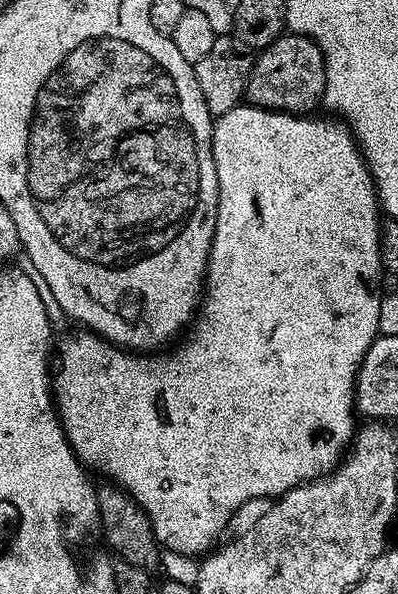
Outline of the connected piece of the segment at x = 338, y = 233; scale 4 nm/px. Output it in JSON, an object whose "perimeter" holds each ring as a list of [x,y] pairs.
{"perimeter":[[[236,108],[225,112],[223,115],[216,117],[213,122],[213,149],[215,152],[215,167],[217,168],[217,184],[220,189],[219,203],[217,204],[217,224],[215,225],[215,244],[209,252],[205,293],[202,295],[197,317],[192,321],[189,333],[178,343],[180,346],[176,350],[168,349],[163,352],[168,352],[168,354],[136,356],[134,353],[122,348],[113,348],[111,343],[104,342],[97,334],[78,332],[79,334],[71,334],[64,340],[63,351],[60,354],[58,351],[53,358],[53,401],[55,409],[59,412],[59,420],[63,424],[65,436],[71,439],[71,447],[79,455],[80,462],[86,464],[92,471],[94,471],[93,469],[103,470],[104,476],[107,477],[104,479],[110,480],[114,485],[121,487],[121,489],[130,494],[131,499],[143,509],[145,516],[151,521],[151,531],[155,533],[155,541],[160,547],[192,556],[206,555],[220,541],[219,533],[222,532],[223,525],[230,520],[231,510],[238,508],[239,502],[250,504],[262,499],[264,496],[281,496],[285,491],[293,489],[294,486],[301,486],[304,482],[323,477],[324,474],[334,470],[336,465],[343,461],[345,448],[350,447],[353,437],[353,425],[351,426],[353,386],[351,381],[353,376],[359,373],[359,359],[365,356],[368,345],[374,342],[377,337],[377,295],[375,296],[375,266],[377,270],[377,222],[375,226],[375,210],[377,214],[377,191],[375,183],[369,180],[366,162],[363,161],[358,149],[353,148],[352,135],[345,132],[342,125],[339,125],[340,127],[326,126],[321,119],[315,118],[316,116],[281,116],[278,110],[243,109]]]}

